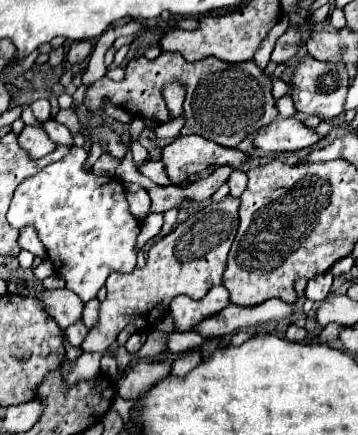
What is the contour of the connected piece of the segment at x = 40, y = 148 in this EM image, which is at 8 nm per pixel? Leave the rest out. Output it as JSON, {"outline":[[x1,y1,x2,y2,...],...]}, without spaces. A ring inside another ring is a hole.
{"outline":[[26,125,19,134,19,146,29,154,29,158,43,158,55,150,55,142,49,140,48,134,40,126]]}

